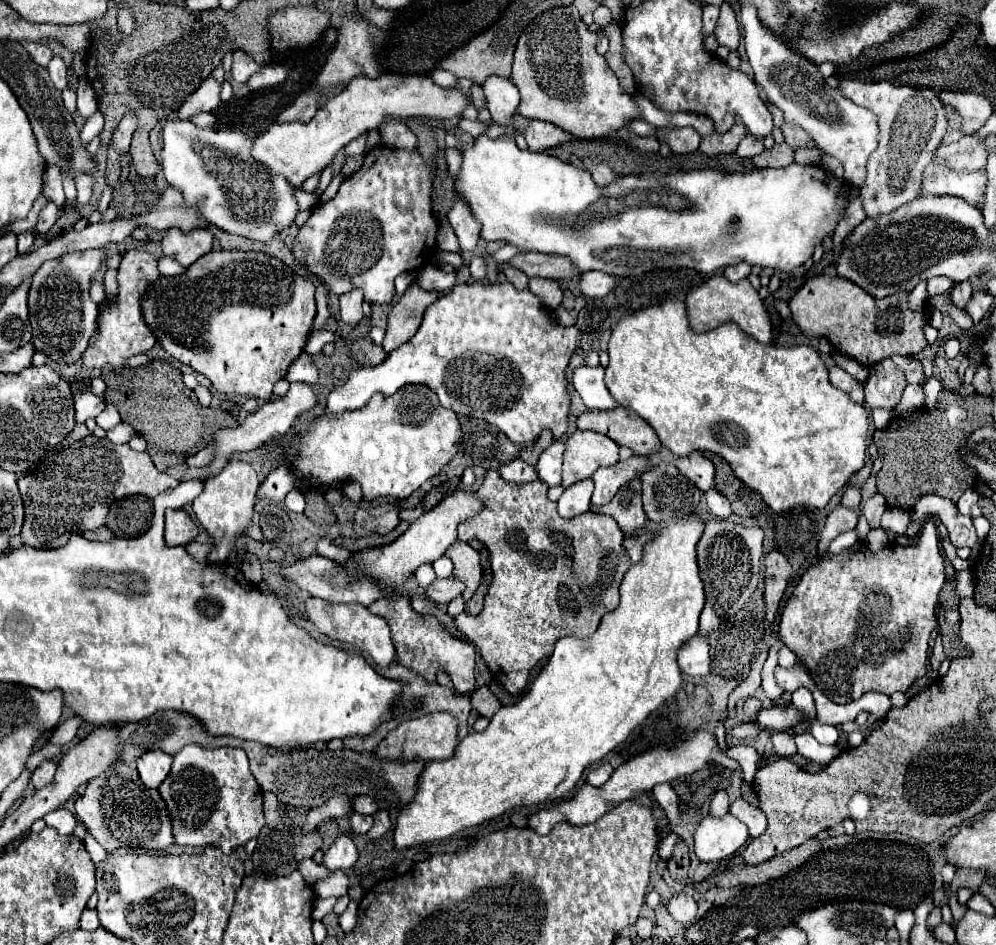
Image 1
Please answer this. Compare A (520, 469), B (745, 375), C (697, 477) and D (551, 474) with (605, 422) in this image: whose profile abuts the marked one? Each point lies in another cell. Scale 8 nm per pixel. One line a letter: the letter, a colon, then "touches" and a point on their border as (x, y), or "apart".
A: apart
B: touches (645, 422)
C: apart
D: apart

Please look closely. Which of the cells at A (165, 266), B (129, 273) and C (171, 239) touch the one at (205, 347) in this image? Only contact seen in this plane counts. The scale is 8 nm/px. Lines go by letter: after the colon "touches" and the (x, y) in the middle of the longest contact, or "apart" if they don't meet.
A: touches (174, 276)
B: touches (143, 313)
C: touches (198, 258)

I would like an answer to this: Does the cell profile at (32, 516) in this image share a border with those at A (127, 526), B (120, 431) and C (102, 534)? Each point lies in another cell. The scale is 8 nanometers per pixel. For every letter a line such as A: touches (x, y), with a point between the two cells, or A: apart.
A: touches (122, 498)
B: touches (114, 442)
C: touches (92, 529)

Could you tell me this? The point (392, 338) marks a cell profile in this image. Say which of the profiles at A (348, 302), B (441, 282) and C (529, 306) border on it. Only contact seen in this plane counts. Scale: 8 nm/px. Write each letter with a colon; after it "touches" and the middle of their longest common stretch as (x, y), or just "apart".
A: apart
B: touches (427, 290)
C: touches (417, 329)

